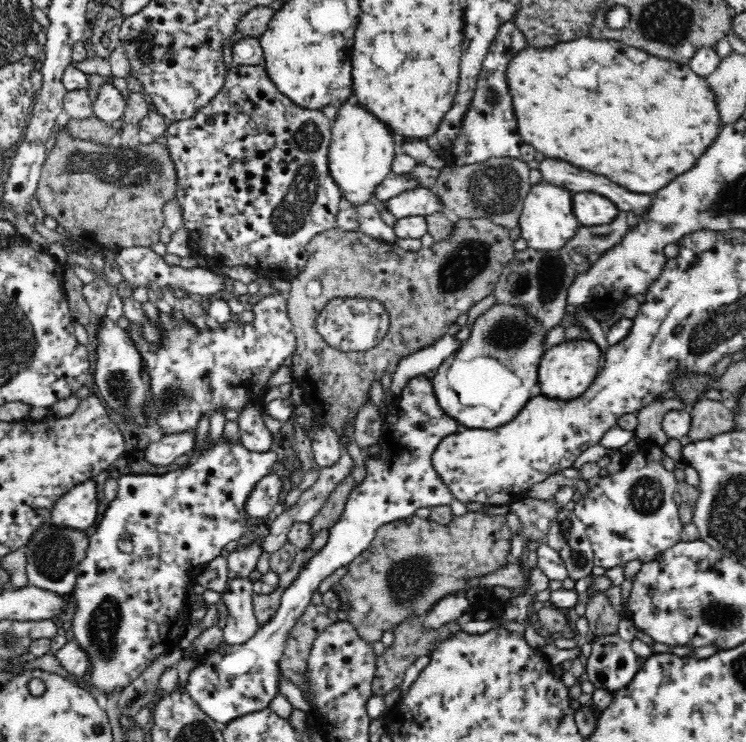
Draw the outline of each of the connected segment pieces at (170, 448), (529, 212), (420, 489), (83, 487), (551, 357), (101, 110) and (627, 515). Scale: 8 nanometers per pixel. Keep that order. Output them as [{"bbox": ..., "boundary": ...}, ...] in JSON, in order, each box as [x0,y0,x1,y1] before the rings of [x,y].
[{"bbox":[144,428,198,466],"boundary":[[[192,428],[184,432],[163,434],[160,439],[152,439],[144,451],[146,462],[154,466],[168,466],[181,454],[192,450],[198,442],[198,430]]]},{"bbox":[517,182,580,252],"boundary":[[[544,182],[532,186],[524,200],[522,215],[517,224],[520,225],[520,236],[527,248],[540,252],[558,252],[580,226],[573,212],[572,192]]]},{"bbox":[185,375,461,726],"boundary":[[[420,375],[410,378],[401,394],[390,404],[382,407],[384,419],[383,439],[378,442],[381,448],[380,457],[365,458],[361,468],[365,472],[364,480],[358,488],[352,490],[340,521],[329,529],[328,542],[305,563],[304,569],[296,579],[288,585],[281,596],[275,615],[270,621],[262,623],[256,635],[244,644],[222,644],[215,652],[199,660],[198,666],[190,672],[185,691],[210,718],[220,726],[228,724],[232,719],[240,718],[245,714],[252,714],[258,710],[268,708],[270,702],[278,695],[278,682],[280,682],[280,662],[282,661],[287,639],[294,629],[295,623],[302,613],[310,606],[312,594],[320,583],[336,569],[352,562],[361,552],[372,544],[378,528],[398,519],[414,516],[418,508],[450,505],[453,496],[448,487],[439,480],[435,473],[431,457],[434,450],[449,434],[459,432],[461,427],[446,414],[438,404],[433,391],[433,384],[429,376]]]},{"bbox":[49,482,96,532],"boundary":[[[83,482],[71,488],[54,504],[49,522],[59,529],[83,532],[96,522],[96,483]]]},{"bbox":[537,339,601,401],"boundary":[[[591,339],[562,342],[545,348],[537,370],[537,384],[540,395],[550,400],[573,401],[580,398],[597,378],[598,360],[601,349]]]},{"bbox":[93,83,126,124],"boundary":[[[111,83],[102,84],[96,100],[93,101],[94,114],[97,119],[106,124],[115,124],[117,120],[123,118],[124,108],[126,108],[124,94]]]},{"bbox":[571,444,684,569],"boundary":[[[654,444],[646,454],[630,455],[622,469],[607,476],[596,476],[585,481],[586,492],[580,500],[572,503],[571,509],[582,520],[586,533],[593,548],[594,565],[610,569],[614,566],[624,566],[631,560],[640,559],[642,562],[654,560],[663,550],[669,549],[681,540],[684,529],[679,519],[679,506],[674,501],[674,491],[677,480],[672,471],[664,468],[664,451],[662,446]]]}]

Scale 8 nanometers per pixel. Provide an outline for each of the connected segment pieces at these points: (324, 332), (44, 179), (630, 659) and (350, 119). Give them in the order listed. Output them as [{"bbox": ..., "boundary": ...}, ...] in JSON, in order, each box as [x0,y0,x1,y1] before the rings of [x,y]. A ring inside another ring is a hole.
[{"bbox":[315,297,389,352],"boundary":[[[334,297],[318,312],[315,329],[322,342],[342,349],[342,352],[363,351],[376,346],[384,338],[389,329],[389,317],[386,309],[376,300],[366,302],[358,298]]]},{"bbox":[33,126,178,248],"boundary":[[[58,126],[60,130],[56,135],[54,148],[48,152],[47,160],[44,162],[41,170],[41,178],[38,182],[36,192],[33,198],[40,201],[40,206],[44,209],[46,216],[54,218],[59,225],[63,226],[66,231],[71,233],[71,236],[76,236],[76,230],[82,230],[84,234],[92,234],[94,238],[98,238],[102,244],[106,246],[118,246],[118,248],[132,248],[133,246],[150,247],[160,242],[160,230],[166,226],[166,206],[173,201],[177,201],[176,192],[178,192],[178,174],[177,167],[173,160],[173,155],[170,153],[169,144],[162,144],[155,140],[152,143],[138,143],[138,146],[103,146],[103,144],[84,142],[82,140],[72,138],[65,133],[65,127]]]},{"bbox":[584,634,639,692],"boundary":[[[617,634],[596,637],[591,656],[584,661],[586,675],[596,689],[612,692],[624,689],[639,672],[638,656],[630,642]]]},{"bbox":[329,100,396,208],"boundary":[[[349,100],[338,108],[329,146],[330,177],[341,191],[343,201],[354,208],[375,204],[374,194],[378,186],[392,175],[391,167],[396,155],[391,131],[367,110],[357,106],[355,100]]]}]

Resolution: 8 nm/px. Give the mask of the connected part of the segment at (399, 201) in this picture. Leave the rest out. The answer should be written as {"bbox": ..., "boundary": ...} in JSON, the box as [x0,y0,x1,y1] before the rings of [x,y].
{"bbox":[375,187,443,219],"boundary":[[[421,187],[412,192],[400,192],[400,194],[375,204],[382,214],[392,214],[394,218],[402,219],[410,216],[430,216],[434,212],[443,210],[432,189]]]}

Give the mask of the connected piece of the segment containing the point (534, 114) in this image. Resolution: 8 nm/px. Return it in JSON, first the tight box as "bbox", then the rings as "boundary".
{"bbox":[506,38,720,193],"boundary":[[[578,38],[578,40],[560,41],[552,46],[535,47],[526,46],[516,51],[508,61],[506,67],[506,80],[511,95],[511,105],[516,117],[519,138],[534,151],[540,152],[546,158],[560,158],[566,160],[582,170],[602,174],[610,178],[612,182],[632,190],[636,193],[655,193],[665,188],[678,174],[683,174],[694,167],[694,162],[701,158],[704,150],[709,148],[717,138],[720,131],[718,113],[715,107],[714,97],[705,83],[704,78],[696,74],[687,65],[668,62],[650,56],[644,50],[636,50],[632,46],[626,46],[622,42],[614,40],[594,40],[594,38]]]}

